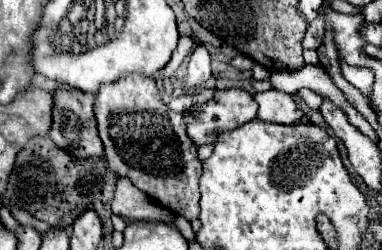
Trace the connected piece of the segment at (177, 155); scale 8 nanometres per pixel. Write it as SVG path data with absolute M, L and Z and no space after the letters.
M124 76L116 84L104 84L96 94L94 112L108 166L116 176L128 178L138 190L174 214L186 220L198 218L202 176L198 146L186 134L184 116L160 100L154 78Z

